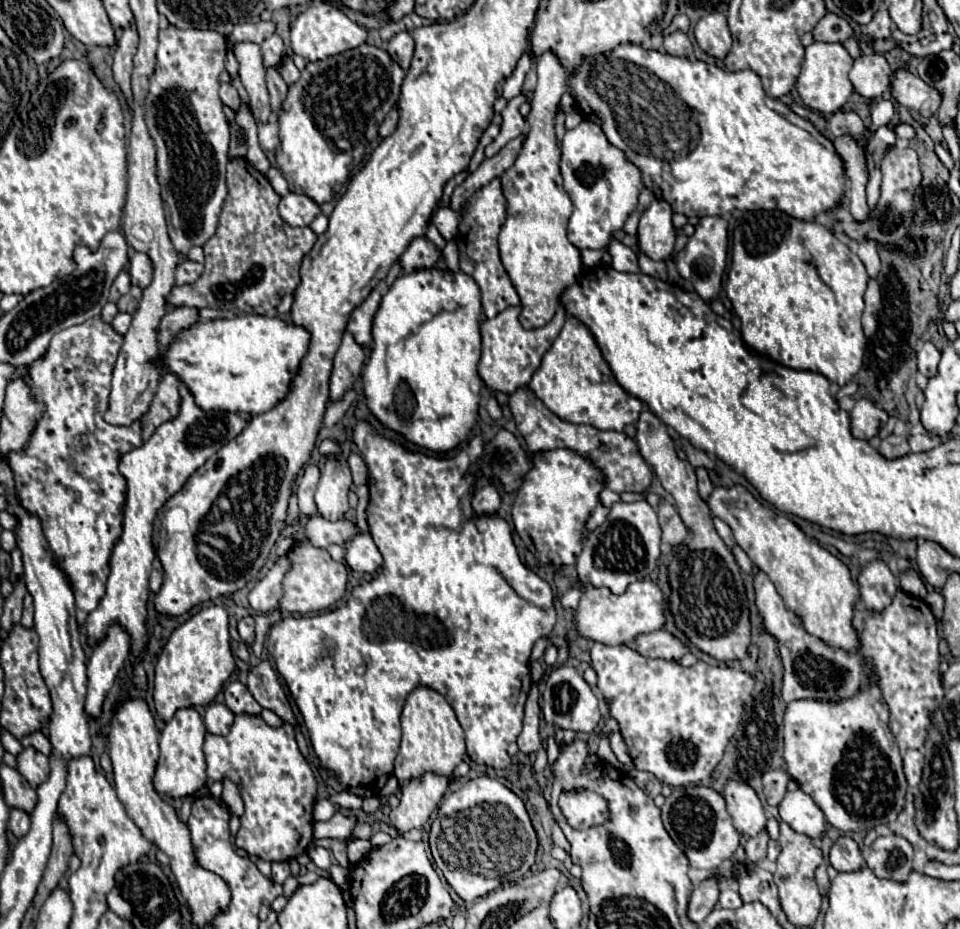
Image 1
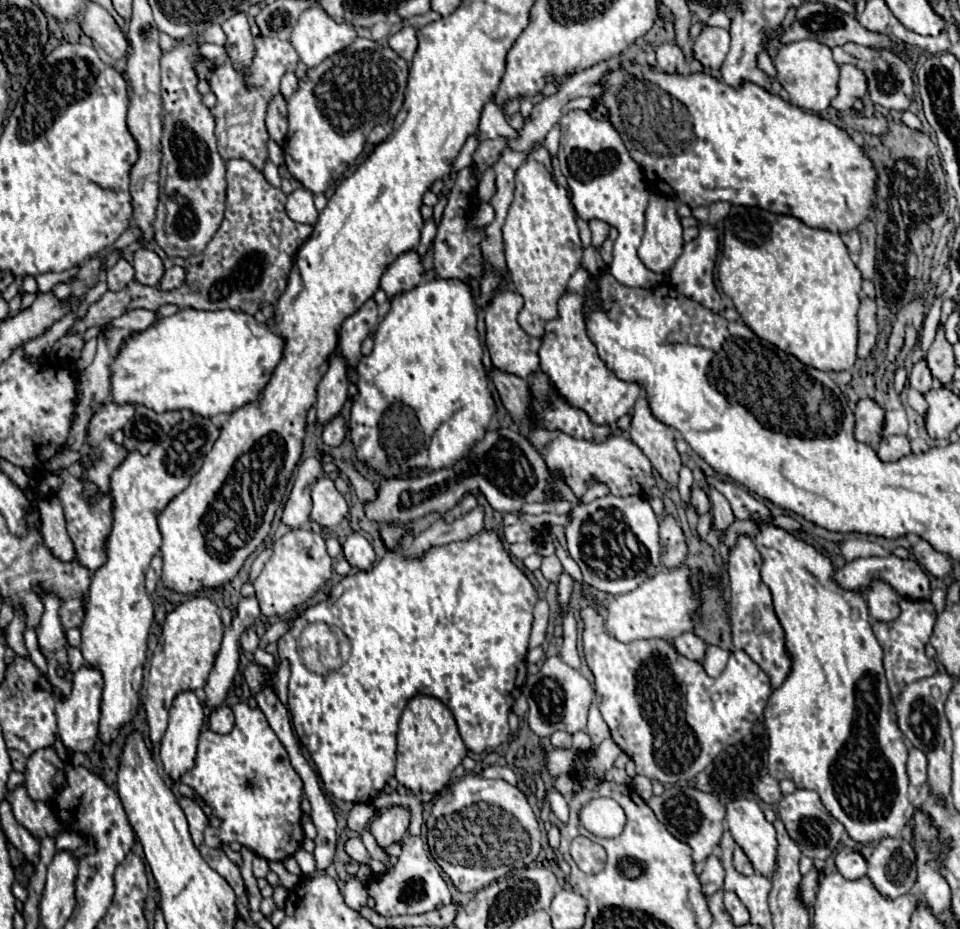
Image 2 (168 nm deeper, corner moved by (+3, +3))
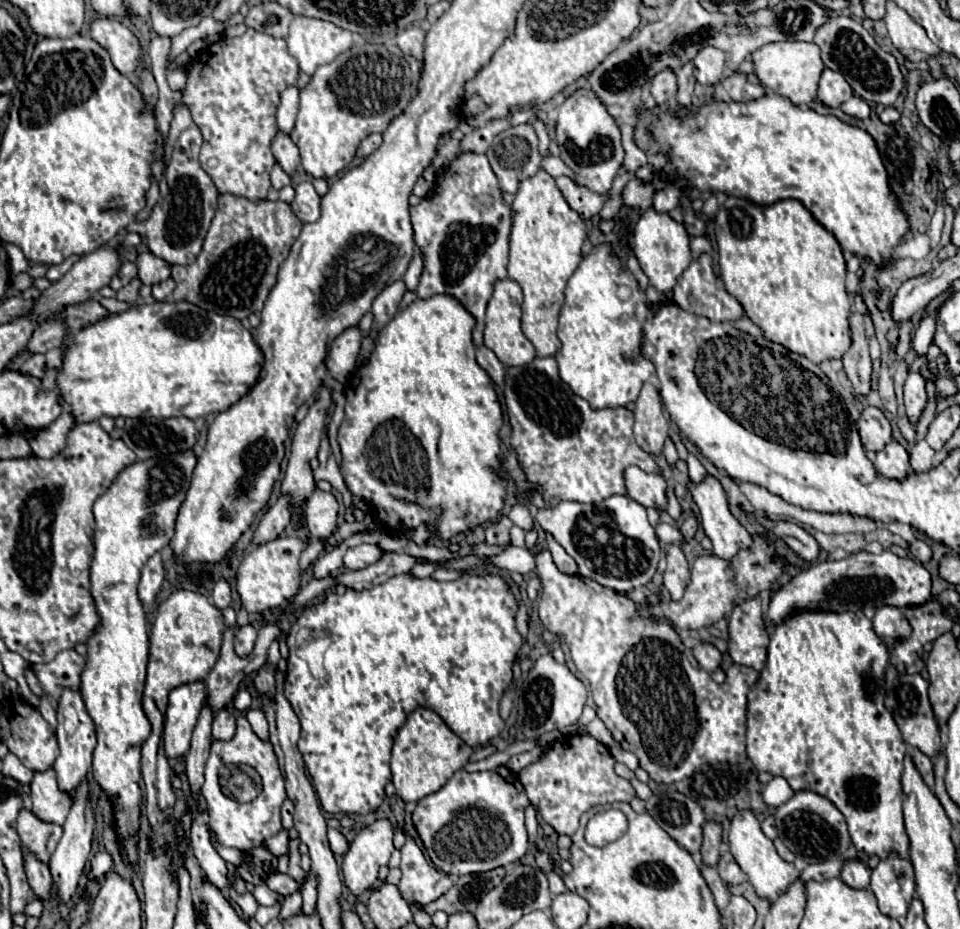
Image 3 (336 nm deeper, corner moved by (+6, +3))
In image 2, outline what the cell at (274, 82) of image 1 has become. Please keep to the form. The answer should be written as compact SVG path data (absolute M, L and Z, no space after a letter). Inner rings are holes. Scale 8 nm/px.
M276 94L266 110L266 128L272 140L276 140L280 146L284 144L284 136L288 132L288 120L286 120L286 100L282 94Z

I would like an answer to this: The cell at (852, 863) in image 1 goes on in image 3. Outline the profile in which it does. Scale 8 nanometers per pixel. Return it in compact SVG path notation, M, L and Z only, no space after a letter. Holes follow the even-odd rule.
M849 860L841 872L841 880L855 890L869 888L869 878L871 878L871 868L859 860Z

